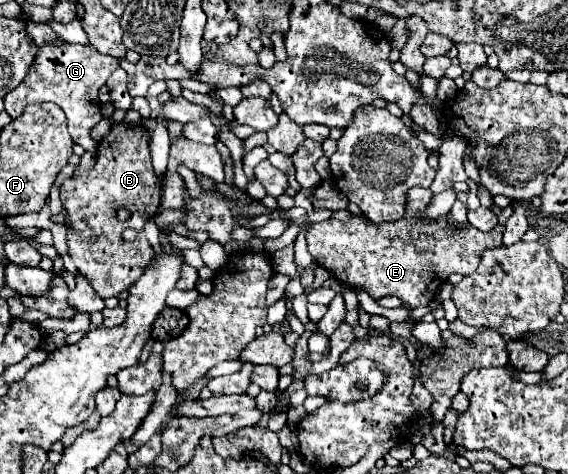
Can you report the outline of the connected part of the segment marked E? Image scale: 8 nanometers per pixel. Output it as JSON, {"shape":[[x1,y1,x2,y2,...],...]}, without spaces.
{"shape":[[411,188,411,190,407,190,405,214,397,222,373,224,373,222,365,220,359,214,351,214,351,218,345,220,345,222,335,220,335,218,329,218,325,222,317,222,307,232,309,254,315,258,315,262,319,266,329,270,337,278,337,282,341,282,343,286,347,286,351,290,357,290,357,292,363,290,375,300,381,298,381,296,397,296,407,310,413,310,417,306,425,306,431,300,435,300,435,296,439,294,441,284,445,284,447,278,453,272,455,274,463,274,463,276,465,274,473,274,473,270,477,270,481,250,501,246,503,244,501,238,503,238,503,230,505,230,503,224,497,224,489,232,481,232,481,230,477,230,471,224,455,224,457,230,451,232,449,226,453,222,449,220,449,216,439,218,439,220,419,218,419,212,429,206,431,198,433,198,433,192,429,188]]}

